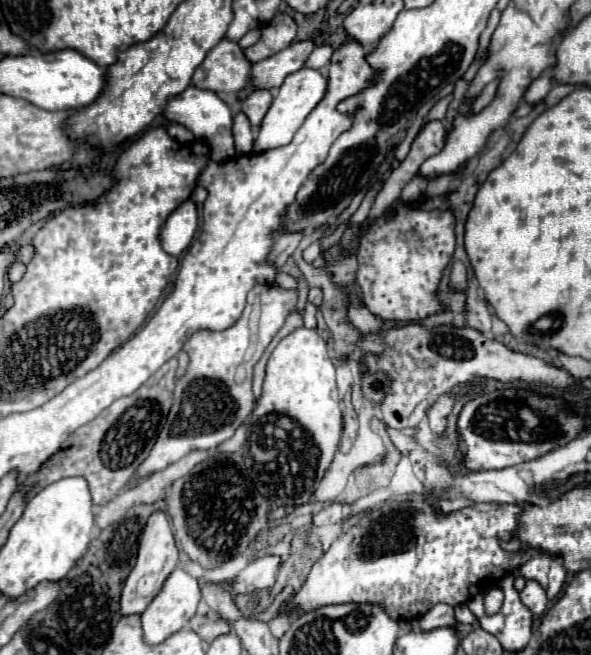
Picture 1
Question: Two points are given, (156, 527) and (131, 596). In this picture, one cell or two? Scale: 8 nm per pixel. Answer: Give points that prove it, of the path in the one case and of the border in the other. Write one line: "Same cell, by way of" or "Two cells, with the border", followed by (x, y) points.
Same cell, by way of (128, 595)

